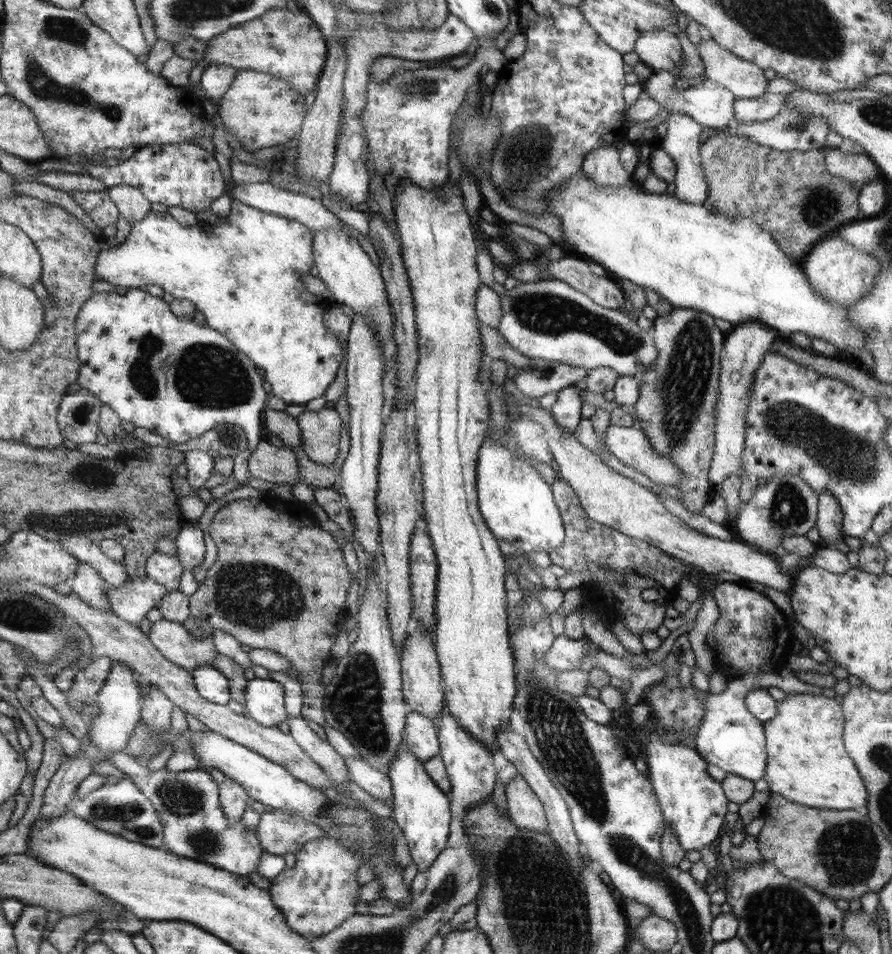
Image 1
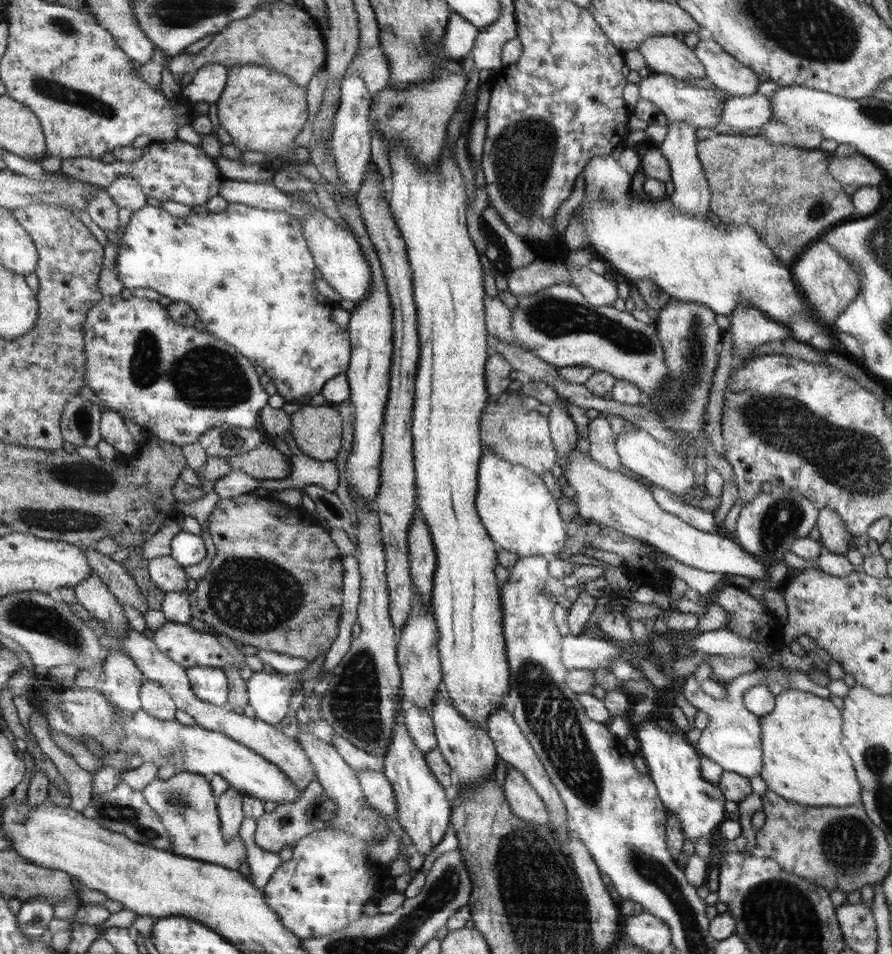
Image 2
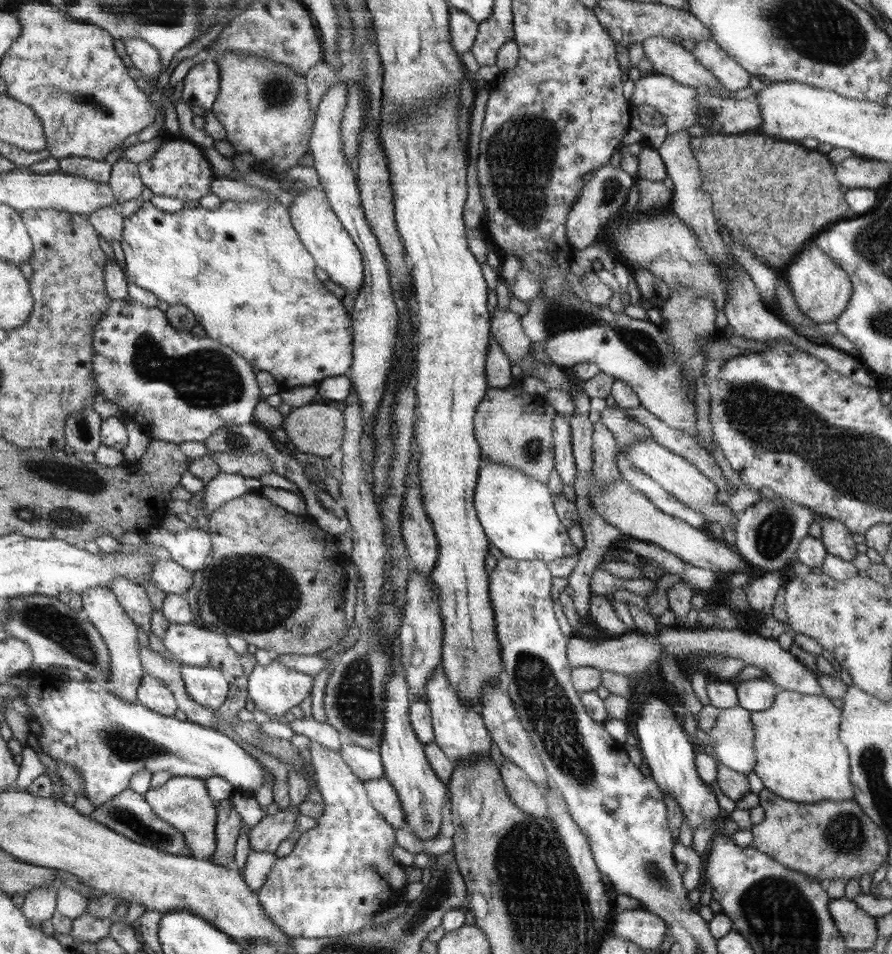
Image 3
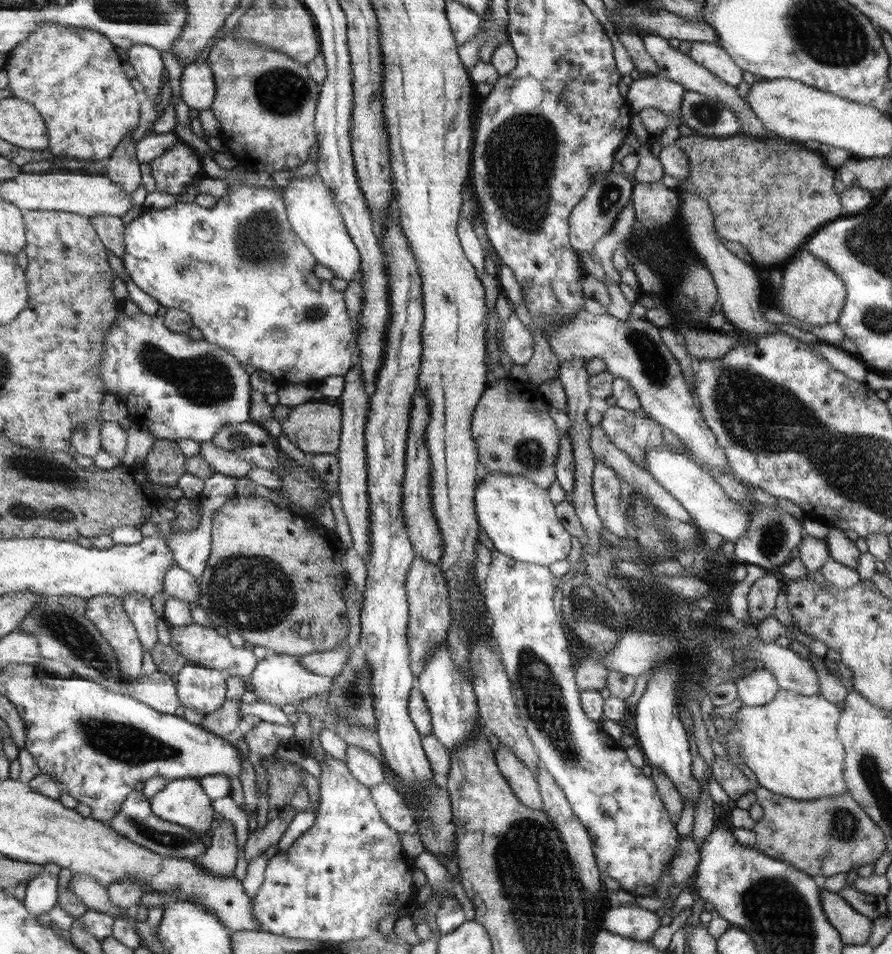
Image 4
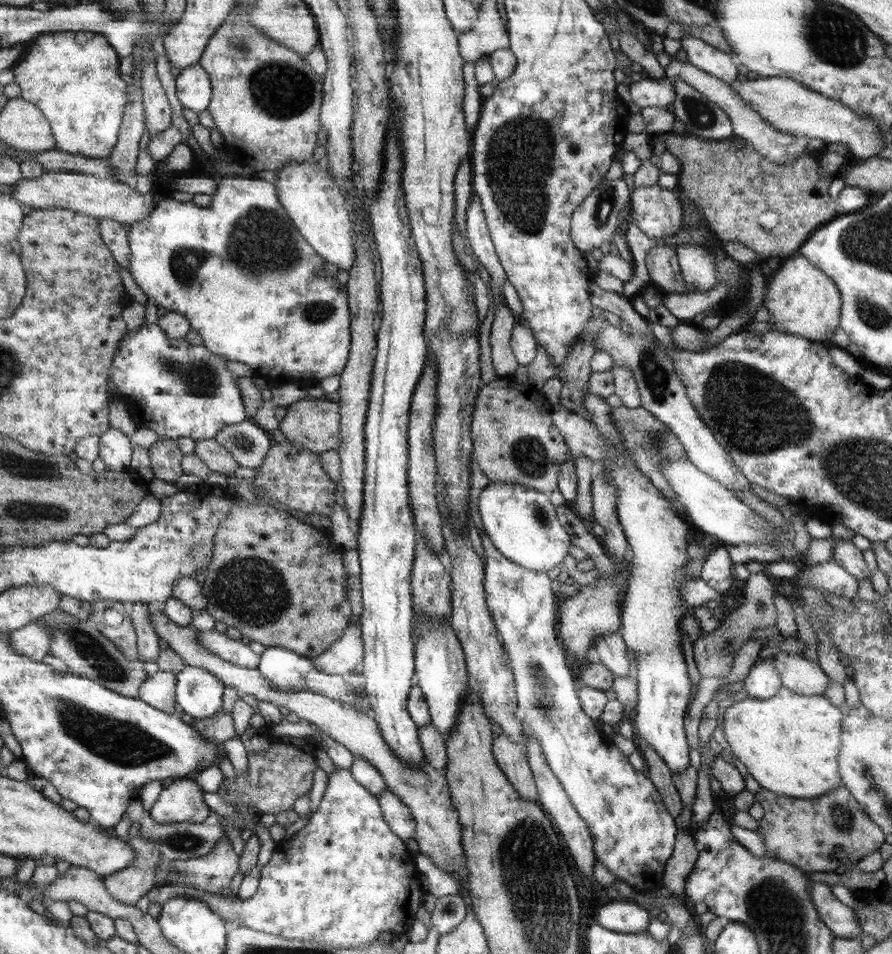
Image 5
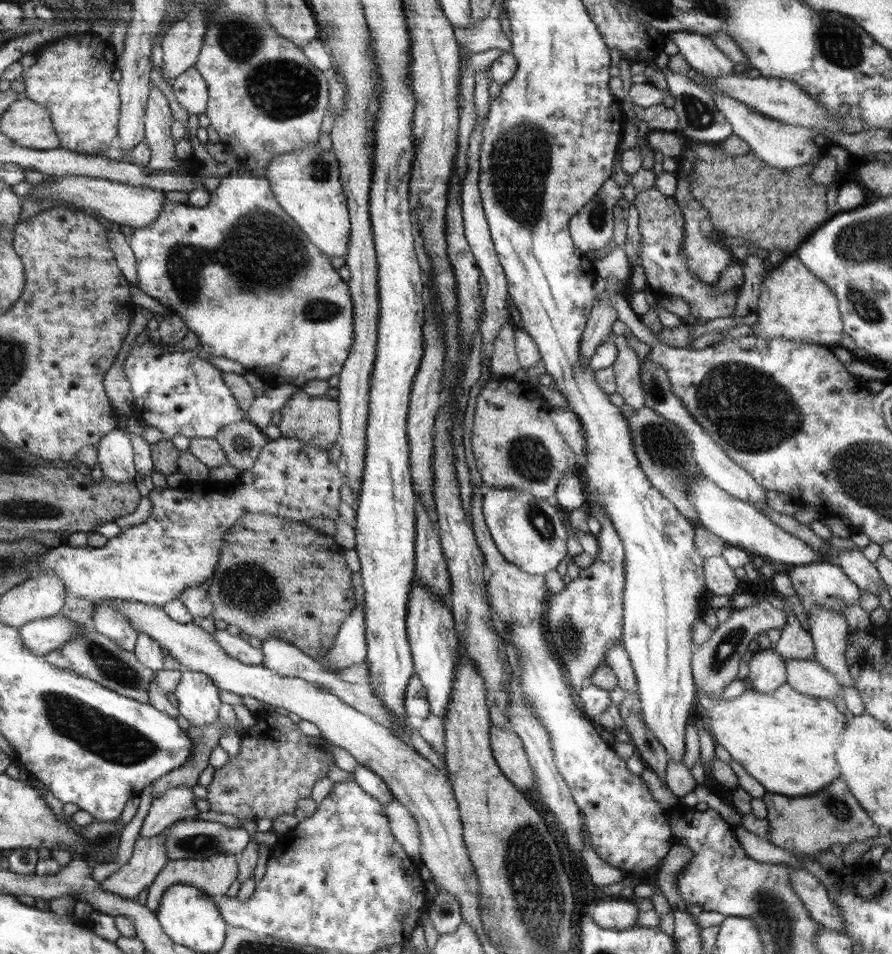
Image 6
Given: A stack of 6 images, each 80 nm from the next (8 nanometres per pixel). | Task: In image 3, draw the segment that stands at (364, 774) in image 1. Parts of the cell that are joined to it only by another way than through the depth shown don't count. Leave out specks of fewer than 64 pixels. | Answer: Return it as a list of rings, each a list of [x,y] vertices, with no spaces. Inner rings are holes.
[[[386,777],[376,780],[364,780],[373,806],[394,829],[408,829],[404,810],[396,789]]]

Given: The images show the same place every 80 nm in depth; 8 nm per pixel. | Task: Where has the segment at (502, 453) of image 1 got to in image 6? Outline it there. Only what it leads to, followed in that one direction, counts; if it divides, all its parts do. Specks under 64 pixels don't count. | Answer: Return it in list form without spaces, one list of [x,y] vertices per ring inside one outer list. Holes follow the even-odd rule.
[[[491,490],[483,494],[483,515],[493,541],[505,558],[528,574],[545,575],[553,570],[568,554],[566,530],[548,501],[533,494],[516,490]]]

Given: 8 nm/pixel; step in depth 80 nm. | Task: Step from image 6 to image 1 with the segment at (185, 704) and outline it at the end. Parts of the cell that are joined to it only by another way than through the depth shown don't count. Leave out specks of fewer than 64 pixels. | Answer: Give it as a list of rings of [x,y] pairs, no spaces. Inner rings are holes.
[[[206,665],[191,670],[198,694],[208,702],[217,705],[227,705],[232,698],[229,677],[212,665]]]

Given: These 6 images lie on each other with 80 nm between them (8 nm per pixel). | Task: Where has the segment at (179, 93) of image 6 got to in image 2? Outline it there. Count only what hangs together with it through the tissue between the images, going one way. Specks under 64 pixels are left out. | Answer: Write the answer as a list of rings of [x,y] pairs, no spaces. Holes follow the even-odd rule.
[[[208,63],[195,70],[182,86],[183,100],[195,104],[214,104],[221,97],[228,81],[228,67],[222,63]]]

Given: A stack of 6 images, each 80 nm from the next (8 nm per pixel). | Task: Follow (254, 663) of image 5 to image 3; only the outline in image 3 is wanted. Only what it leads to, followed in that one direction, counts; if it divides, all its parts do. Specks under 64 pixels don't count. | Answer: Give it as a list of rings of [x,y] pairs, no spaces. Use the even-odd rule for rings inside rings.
[[[198,622],[188,624],[170,623],[161,640],[164,646],[174,654],[175,658],[182,662],[182,665],[214,667],[216,670],[223,671],[230,679],[242,676],[242,674],[249,676],[255,667],[250,659],[250,654],[242,655],[234,651],[228,645],[226,637],[227,635],[213,632]]]

